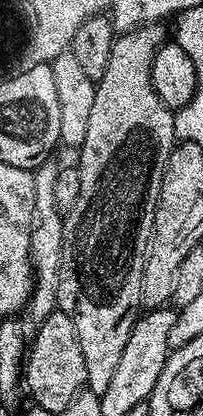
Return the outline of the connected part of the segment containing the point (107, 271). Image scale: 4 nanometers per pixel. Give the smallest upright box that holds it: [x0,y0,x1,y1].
[57,22,175,396]

